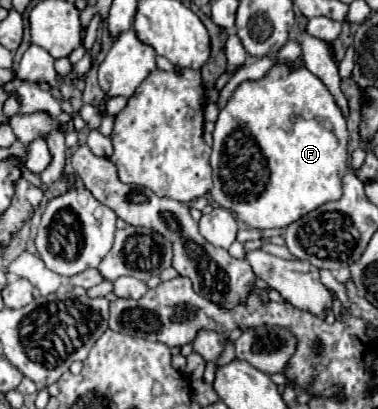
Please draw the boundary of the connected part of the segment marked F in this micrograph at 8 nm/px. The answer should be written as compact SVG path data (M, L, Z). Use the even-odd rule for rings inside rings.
M276 65L264 79L242 83L220 111L210 165L214 171L210 197L216 205L234 211L240 221L254 229L288 227L316 207L342 197L342 175L348 171L346 119L324 83L306 67L290 71Z

